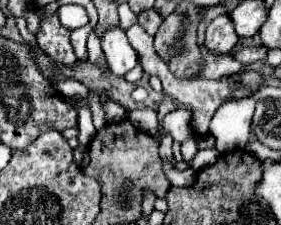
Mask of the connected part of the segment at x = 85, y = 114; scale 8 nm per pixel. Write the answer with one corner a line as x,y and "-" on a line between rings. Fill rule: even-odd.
65,98
65,100
79,114
79,144
81,146
89,146
91,140
95,138
95,134
97,134
97,130
93,126
93,114
91,114
91,110
87,106
77,106
77,102
73,98

